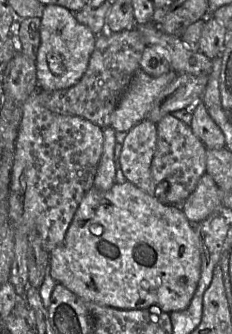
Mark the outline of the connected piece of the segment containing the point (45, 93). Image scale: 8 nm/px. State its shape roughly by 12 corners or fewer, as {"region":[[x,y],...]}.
{"region":[[137,29],[96,35],[74,86],[38,89],[49,111],[101,129],[147,44]]}

